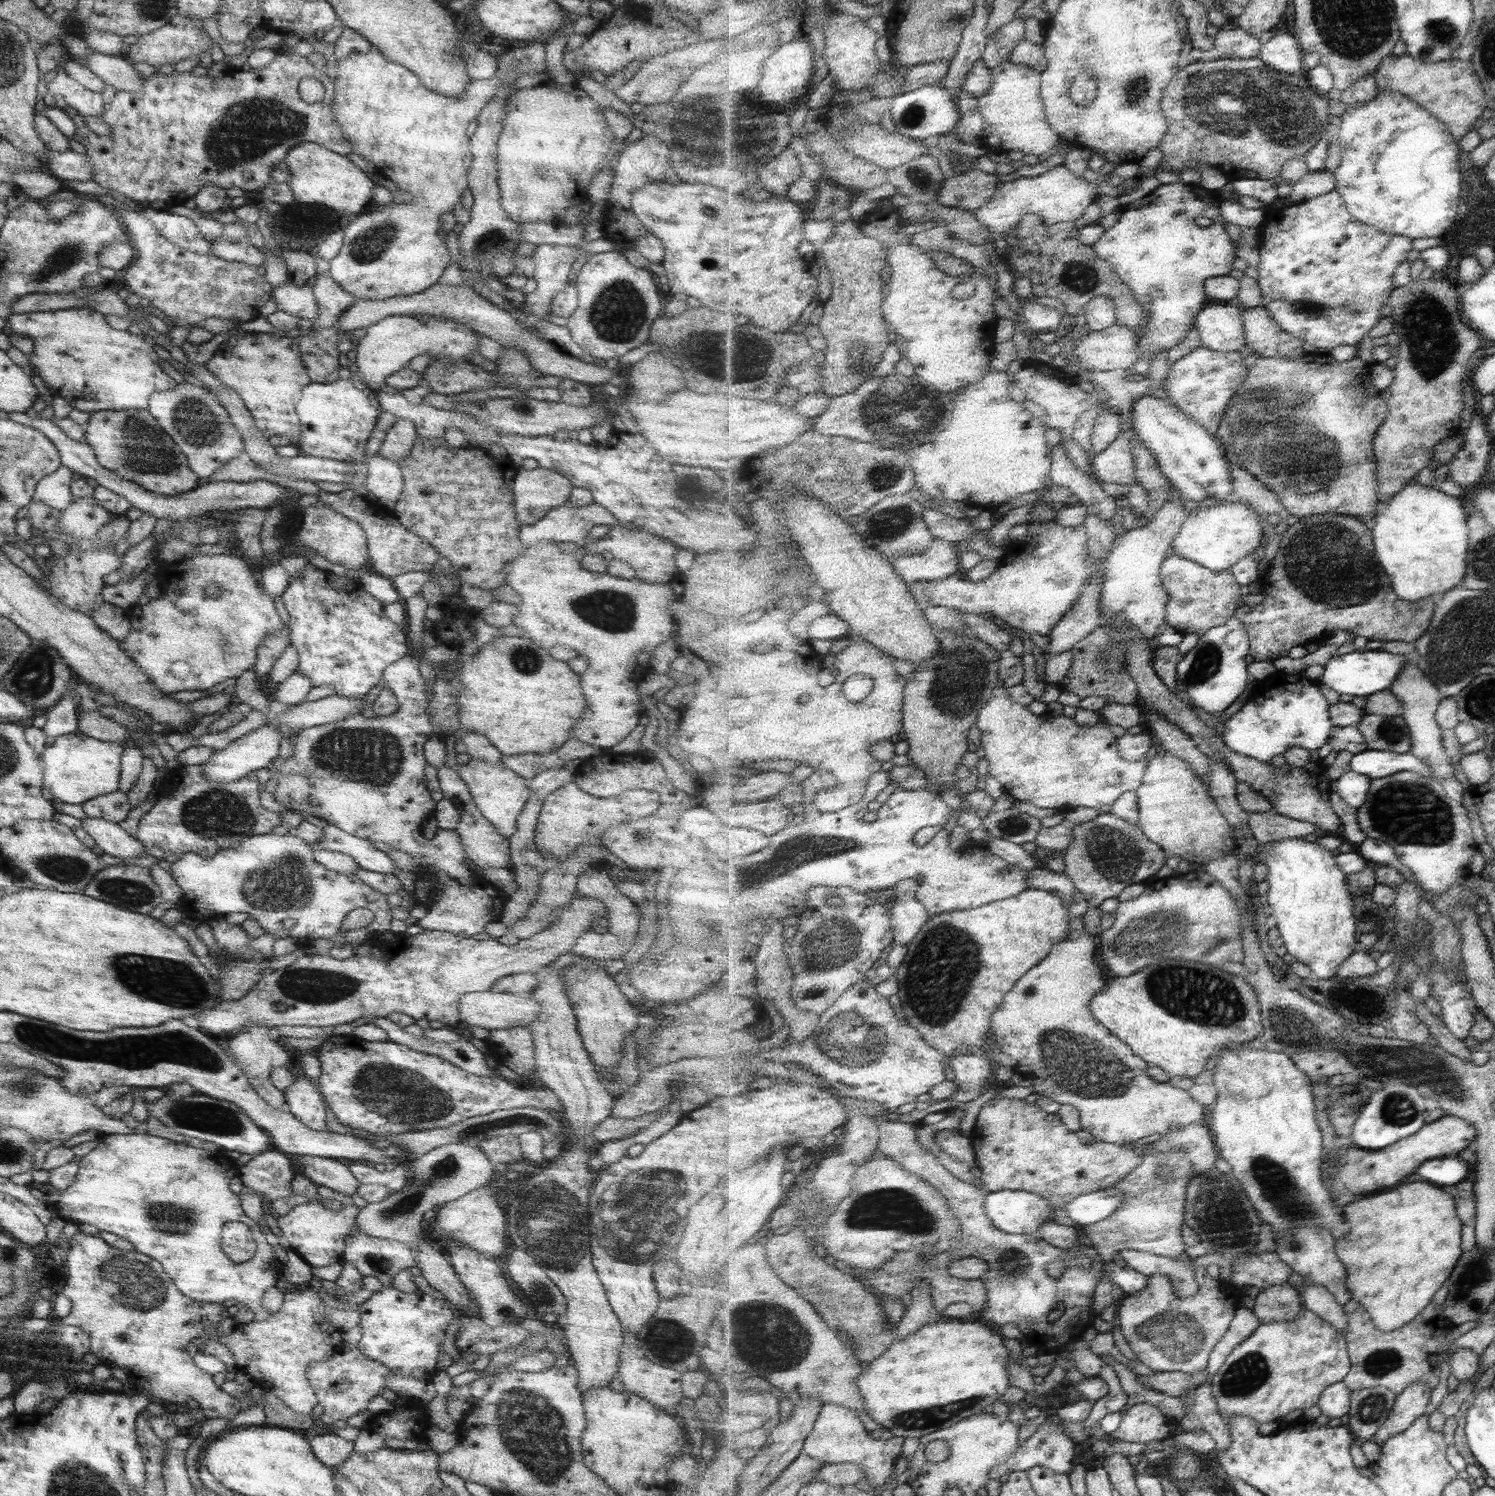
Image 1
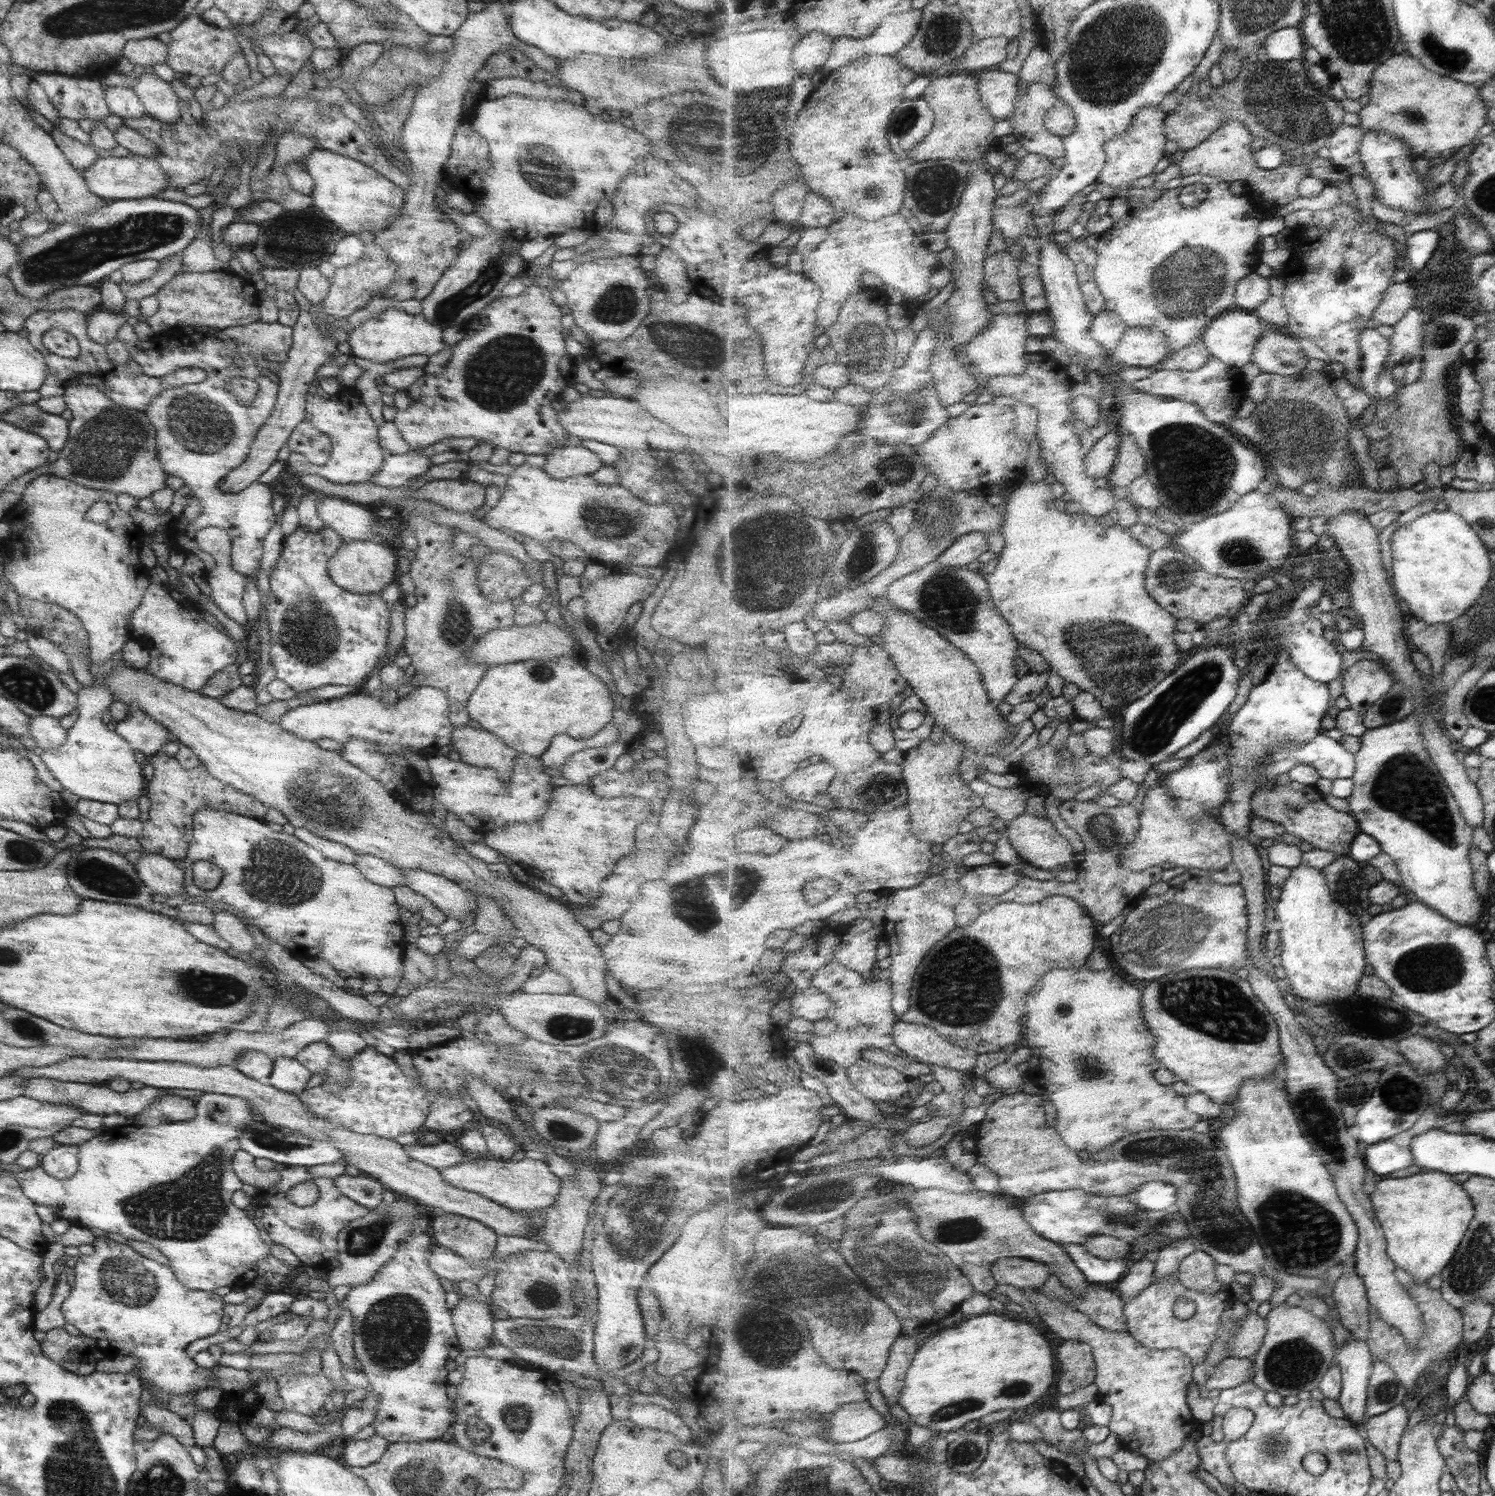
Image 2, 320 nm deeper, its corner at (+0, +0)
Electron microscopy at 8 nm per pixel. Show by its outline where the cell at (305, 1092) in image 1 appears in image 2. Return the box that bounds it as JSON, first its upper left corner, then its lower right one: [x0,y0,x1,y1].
[266,1057,311,1094]

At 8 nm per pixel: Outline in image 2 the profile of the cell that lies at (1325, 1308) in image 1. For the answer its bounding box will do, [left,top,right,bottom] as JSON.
[1335,1335,1374,1425]

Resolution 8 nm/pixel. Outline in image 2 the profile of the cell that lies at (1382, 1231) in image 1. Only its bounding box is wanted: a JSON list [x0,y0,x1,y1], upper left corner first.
[1370,1172,1476,1284]

